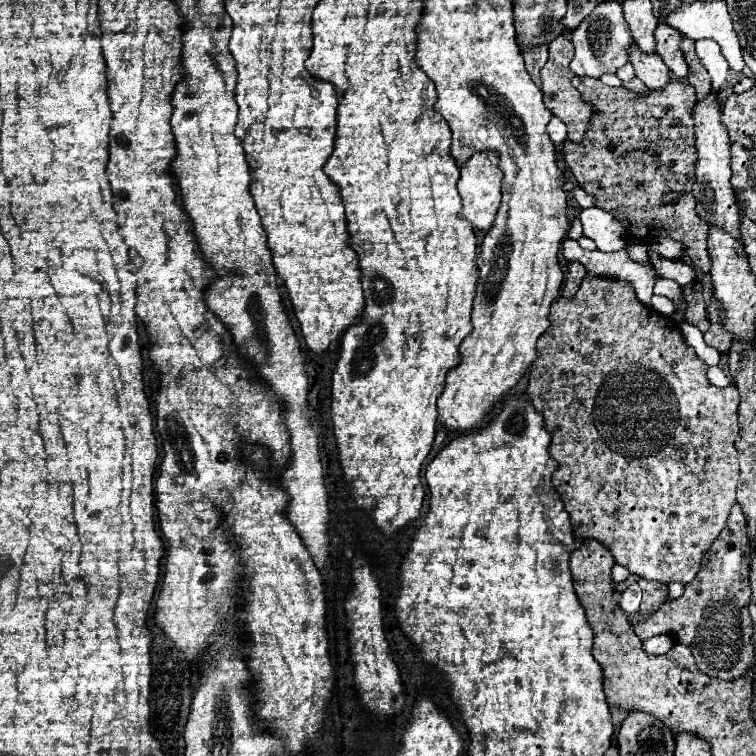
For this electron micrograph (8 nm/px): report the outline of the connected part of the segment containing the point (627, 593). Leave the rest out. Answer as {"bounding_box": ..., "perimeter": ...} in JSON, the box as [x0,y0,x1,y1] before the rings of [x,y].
{"bounding_box":[619,584,641,616],"perimeter":[[[631,584],[629,588],[625,588],[625,590],[621,592],[619,606],[625,610],[627,616],[637,614],[637,612],[639,612],[639,604],[641,604],[641,590],[639,590],[637,584]]]}

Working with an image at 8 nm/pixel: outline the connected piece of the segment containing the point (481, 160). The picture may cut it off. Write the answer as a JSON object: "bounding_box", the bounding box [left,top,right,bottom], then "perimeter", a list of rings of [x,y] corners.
{"bounding_box":[457,150,503,232],"perimeter":[[[493,150],[475,152],[473,158],[469,158],[469,162],[465,162],[461,166],[461,178],[457,184],[459,194],[461,194],[461,202],[463,202],[461,214],[479,232],[487,232],[493,226],[497,208],[501,204],[501,178],[503,178],[503,172],[499,168],[499,154],[495,154]]]}

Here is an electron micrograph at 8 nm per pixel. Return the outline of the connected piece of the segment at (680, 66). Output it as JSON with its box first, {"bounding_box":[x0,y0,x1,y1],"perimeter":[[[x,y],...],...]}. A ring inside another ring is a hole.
{"bounding_box":[655,22,687,78],"perimeter":[[[659,22],[655,30],[655,50],[663,58],[663,62],[669,66],[675,78],[685,78],[687,62],[683,58],[683,52],[679,50],[679,44],[681,44],[681,34],[669,24]]]}

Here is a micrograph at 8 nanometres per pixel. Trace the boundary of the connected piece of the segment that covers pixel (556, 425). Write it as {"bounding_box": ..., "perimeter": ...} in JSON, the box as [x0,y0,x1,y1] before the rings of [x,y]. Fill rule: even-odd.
{"bounding_box":[527,272,739,586],"perimeter":[[[591,272],[585,274],[577,294],[573,298],[557,298],[551,304],[549,312],[551,326],[545,330],[545,334],[537,340],[537,360],[529,368],[529,388],[527,394],[531,396],[531,402],[537,412],[545,416],[545,428],[553,436],[549,454],[559,462],[559,468],[553,474],[553,488],[561,496],[565,510],[571,516],[573,534],[581,540],[595,538],[605,548],[609,548],[615,556],[615,562],[625,566],[631,574],[655,580],[661,584],[681,582],[683,586],[691,582],[691,578],[697,576],[701,570],[703,556],[707,552],[707,546],[713,544],[713,540],[719,536],[723,526],[727,526],[729,512],[733,508],[735,500],[735,486],[739,480],[739,464],[737,464],[737,450],[733,446],[739,426],[737,426],[737,406],[739,406],[739,392],[735,386],[729,388],[717,388],[707,380],[707,364],[697,358],[695,350],[687,346],[677,322],[669,316],[657,314],[653,308],[643,306],[635,290],[629,282],[621,282],[615,278],[595,276]]]}

